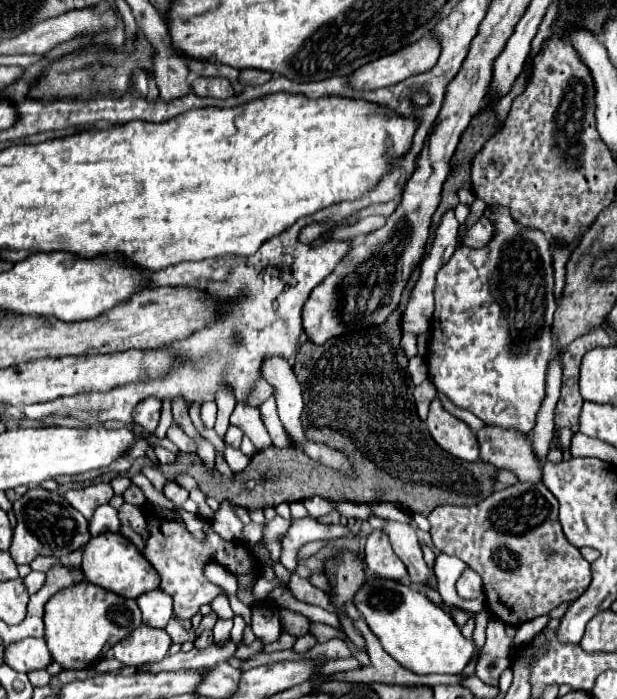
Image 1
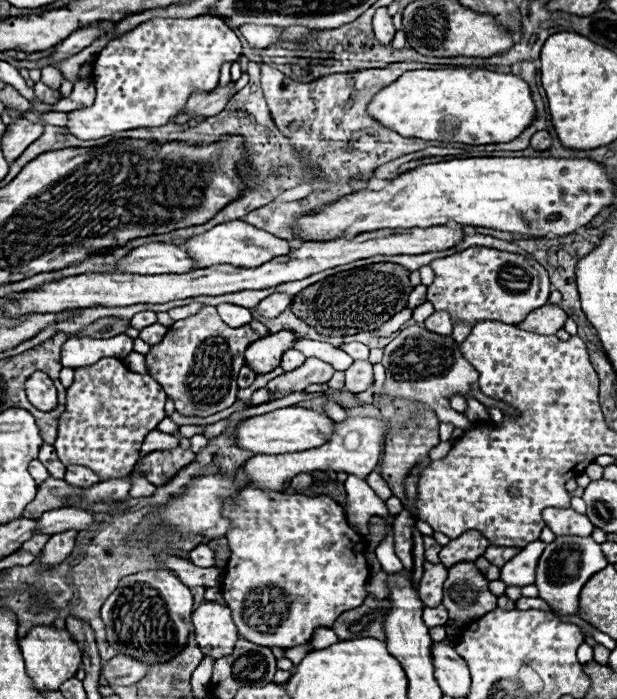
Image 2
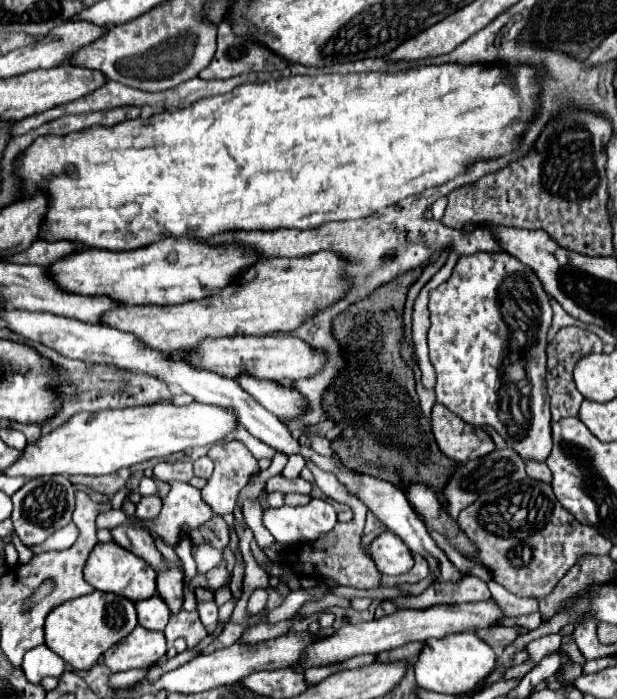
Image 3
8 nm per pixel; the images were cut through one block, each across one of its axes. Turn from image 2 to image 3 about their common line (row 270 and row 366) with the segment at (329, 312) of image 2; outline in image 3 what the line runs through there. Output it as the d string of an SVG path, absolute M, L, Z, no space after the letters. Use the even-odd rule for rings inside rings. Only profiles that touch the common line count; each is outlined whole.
M418 266L396 276L374 290L372 296L348 306L334 318L332 334L344 350L346 368L324 392L322 406L328 420L340 428L332 448L338 450L338 458L348 468L392 484L402 484L404 492L408 484L428 484L438 494L440 504L446 506L442 492L458 468L458 462L438 450L430 422L418 404L412 370L400 354L400 318L404 314L406 294L422 274L422 268L424 266Z

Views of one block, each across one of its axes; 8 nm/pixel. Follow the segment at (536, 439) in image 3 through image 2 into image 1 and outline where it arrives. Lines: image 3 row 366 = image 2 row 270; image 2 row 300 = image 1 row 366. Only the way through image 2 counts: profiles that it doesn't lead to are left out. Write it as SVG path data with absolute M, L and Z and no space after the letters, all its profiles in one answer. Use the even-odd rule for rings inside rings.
M488 206L484 216L494 222L496 238L478 250L458 248L436 276L430 374L434 374L434 386L458 408L470 410L486 424L528 432L544 400L544 380L554 348L550 324L556 302L550 242L540 230L520 226L502 206Z

